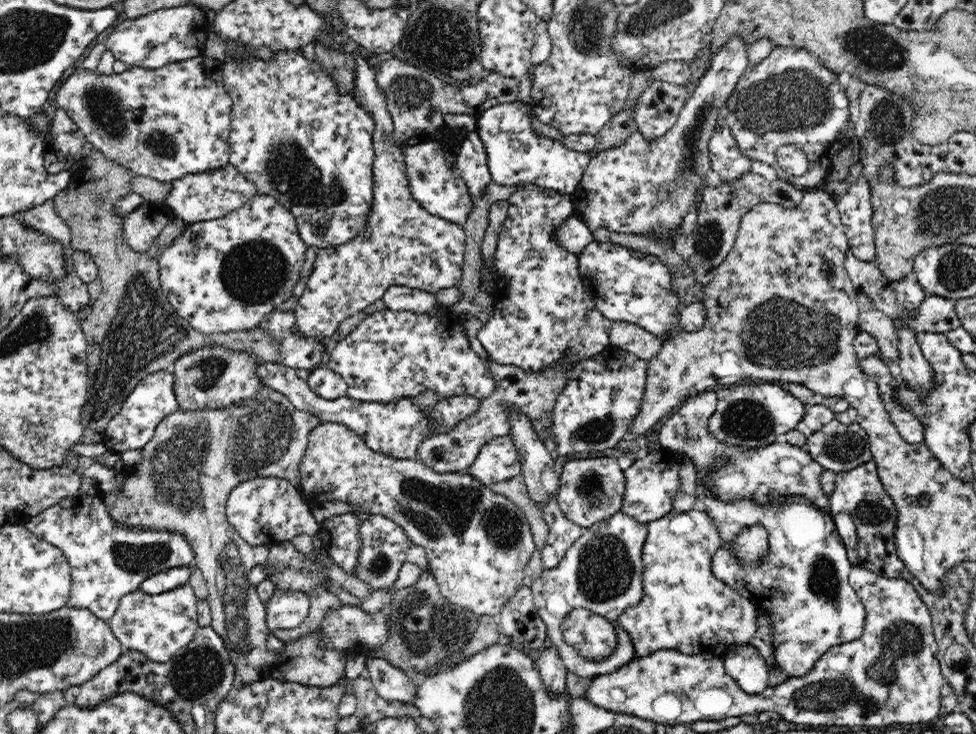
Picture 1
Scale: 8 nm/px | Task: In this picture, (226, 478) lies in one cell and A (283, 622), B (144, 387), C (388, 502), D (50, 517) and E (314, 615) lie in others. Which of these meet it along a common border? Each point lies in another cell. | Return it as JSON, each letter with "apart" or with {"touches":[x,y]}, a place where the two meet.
{"A":{"touches":[265,617]},"B":{"touches":[157,425]},"C":{"touches":[302,458]},"D":{"touches":[150,528]},"E":{"touches":[301,636]}}

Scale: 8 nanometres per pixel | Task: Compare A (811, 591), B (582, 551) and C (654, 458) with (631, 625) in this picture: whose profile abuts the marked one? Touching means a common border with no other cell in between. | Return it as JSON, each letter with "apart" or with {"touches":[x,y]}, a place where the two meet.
{"A":{"touches":[713,572]},"B":{"touches":[639,598]},"C":{"touches":[659,518]}}

